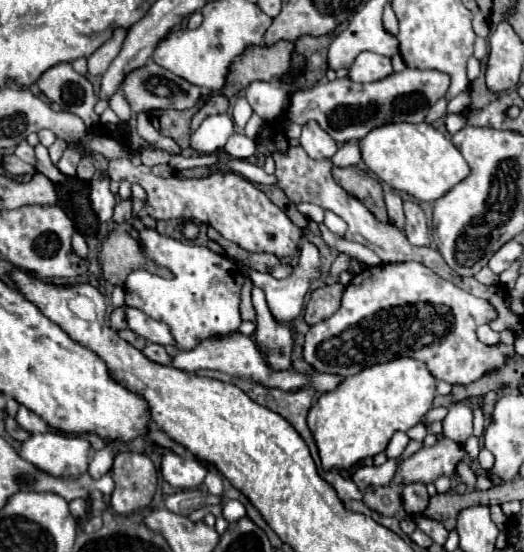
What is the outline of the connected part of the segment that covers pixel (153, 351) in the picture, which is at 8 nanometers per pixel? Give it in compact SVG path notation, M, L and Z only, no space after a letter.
M148 343L146 349L144 349L144 355L160 365L170 365L172 363L172 357L166 353L166 349L162 345L154 345L154 343Z

